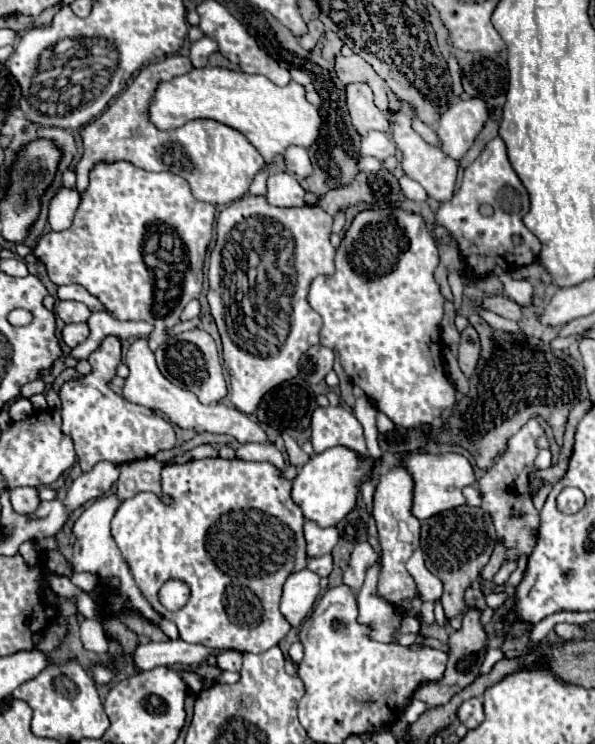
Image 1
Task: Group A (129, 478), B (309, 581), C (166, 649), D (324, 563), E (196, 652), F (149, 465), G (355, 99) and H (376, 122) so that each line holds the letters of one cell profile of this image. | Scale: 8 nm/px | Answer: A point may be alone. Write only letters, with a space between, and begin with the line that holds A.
A F
B
C E
D
G H

